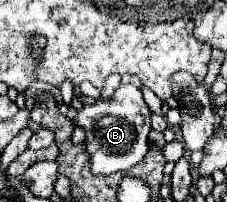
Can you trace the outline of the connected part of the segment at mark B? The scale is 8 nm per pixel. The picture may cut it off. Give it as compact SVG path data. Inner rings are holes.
M120 85L110 99L98 99L92 105L84 105L74 125L82 127L86 133L84 151L90 157L92 175L112 175L118 171L128 171L140 159L144 159L150 133L150 109L142 99L142 93L134 85Z

